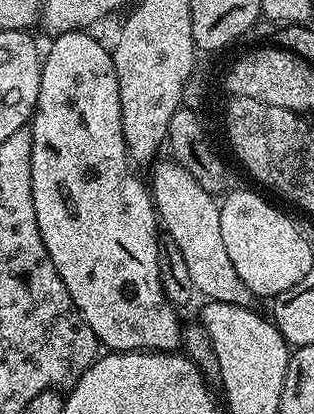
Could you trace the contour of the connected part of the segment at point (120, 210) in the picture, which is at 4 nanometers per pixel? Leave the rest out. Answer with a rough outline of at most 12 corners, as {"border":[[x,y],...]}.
{"border":[[52,39],[43,244],[109,352],[173,352],[157,207],[110,47]]}

